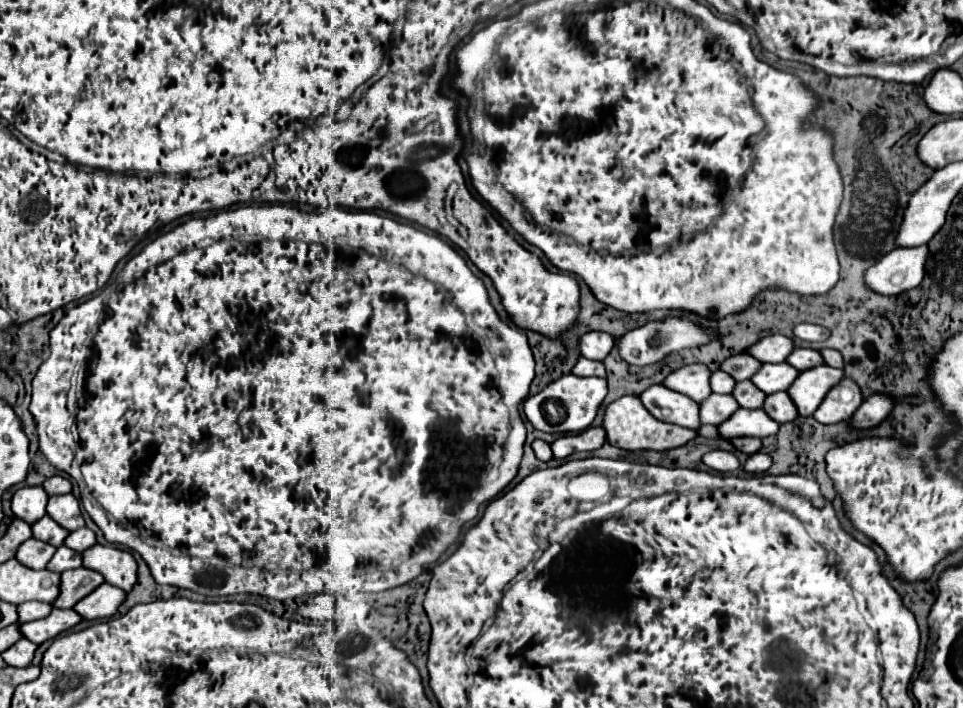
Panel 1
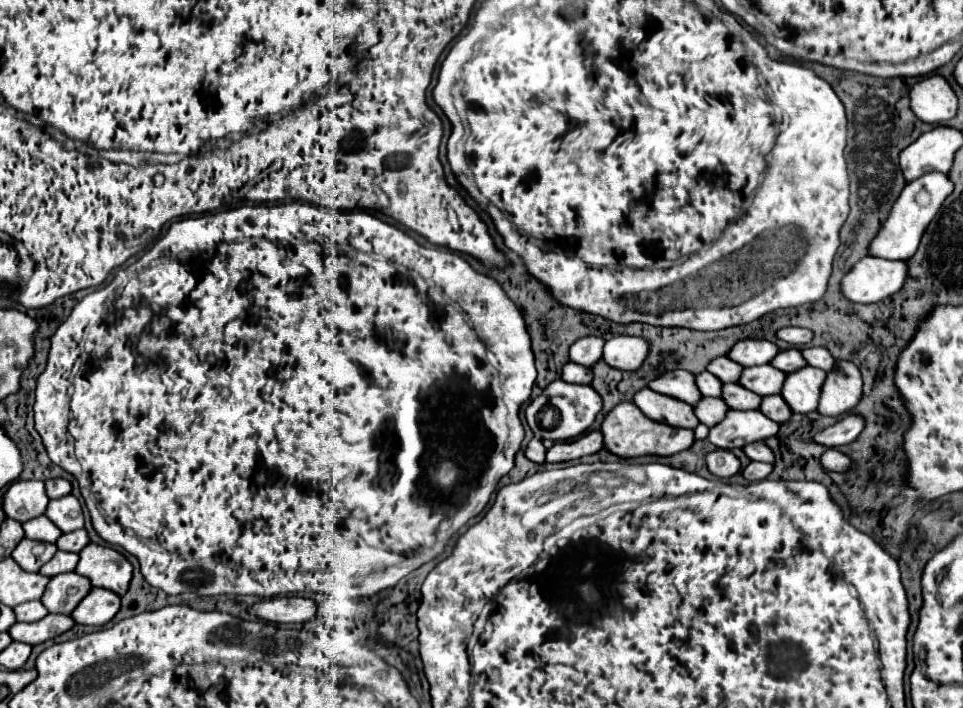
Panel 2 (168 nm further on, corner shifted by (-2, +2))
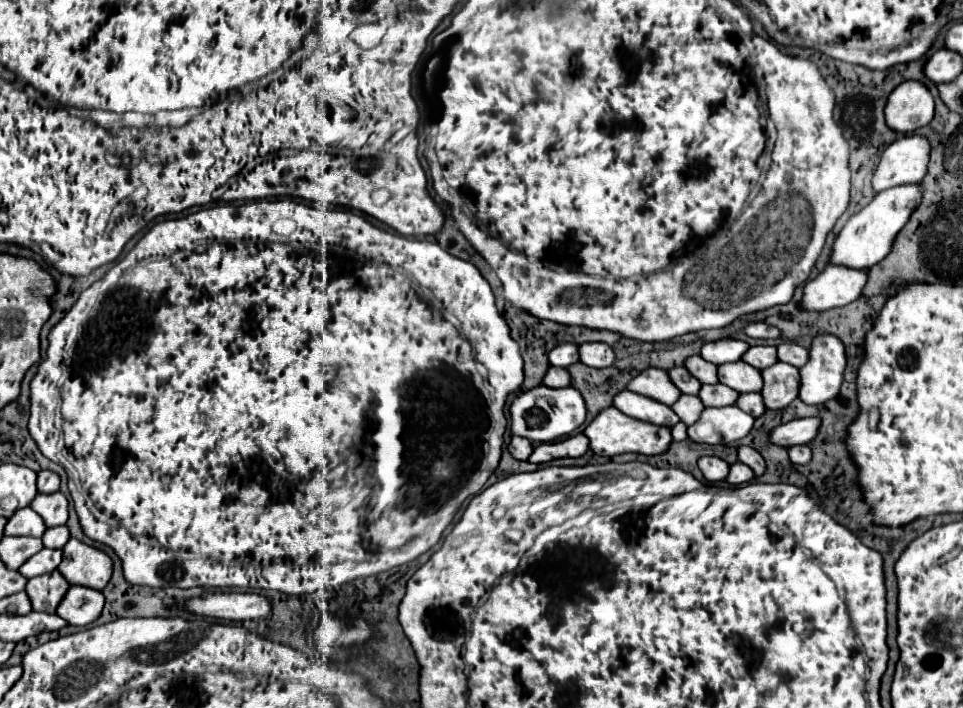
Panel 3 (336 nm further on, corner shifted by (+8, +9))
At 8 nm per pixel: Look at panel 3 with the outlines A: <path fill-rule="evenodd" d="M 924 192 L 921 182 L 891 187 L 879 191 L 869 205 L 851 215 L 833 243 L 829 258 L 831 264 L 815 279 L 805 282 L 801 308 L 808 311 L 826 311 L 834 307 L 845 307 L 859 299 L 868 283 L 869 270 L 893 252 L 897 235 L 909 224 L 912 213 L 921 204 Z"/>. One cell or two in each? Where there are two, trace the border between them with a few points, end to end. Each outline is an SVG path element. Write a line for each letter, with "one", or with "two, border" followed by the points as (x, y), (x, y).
A: two, border (831, 264), (845, 264), (853, 268), (869, 269)

